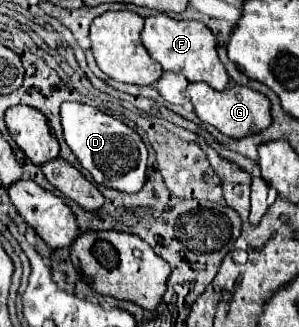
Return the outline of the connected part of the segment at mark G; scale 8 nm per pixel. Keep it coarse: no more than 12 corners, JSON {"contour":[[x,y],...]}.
{"contour":[[189,83],[203,123],[243,139],[273,121],[265,95]]}

